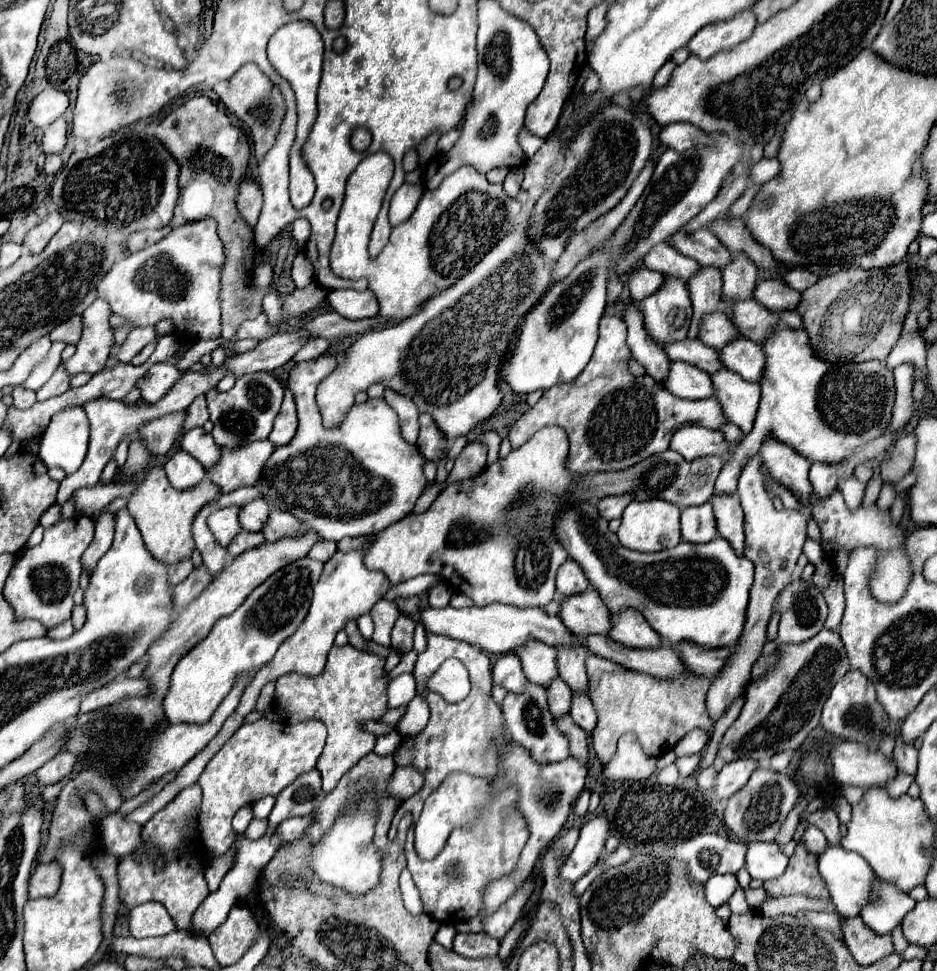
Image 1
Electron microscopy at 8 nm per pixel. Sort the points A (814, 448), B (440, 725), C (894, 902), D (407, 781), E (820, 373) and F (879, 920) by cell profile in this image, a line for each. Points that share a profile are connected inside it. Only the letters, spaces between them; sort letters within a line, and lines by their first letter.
A E
B
C F
D

